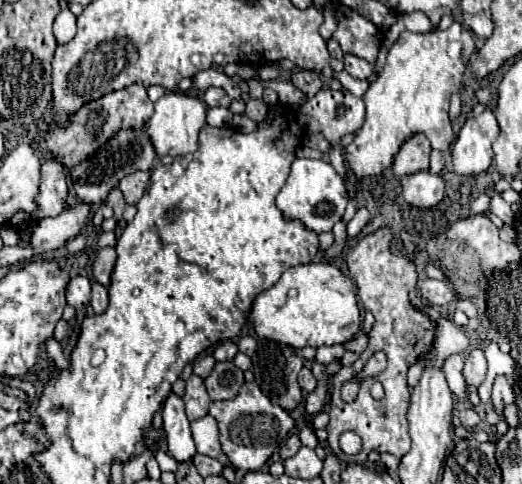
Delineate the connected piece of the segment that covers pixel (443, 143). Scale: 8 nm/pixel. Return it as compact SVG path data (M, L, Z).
M460 22L444 32L402 32L388 52L386 66L376 82L364 94L366 120L356 132L352 144L346 146L346 162L358 178L378 176L392 166L394 156L410 134L426 134L432 148L448 152L454 132L448 118L450 96L460 88L466 64L474 52L474 34Z

